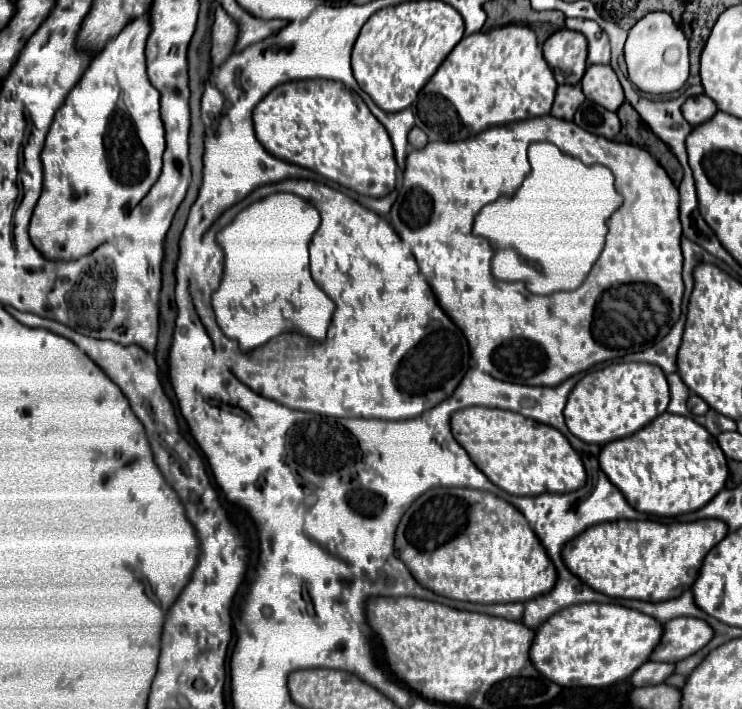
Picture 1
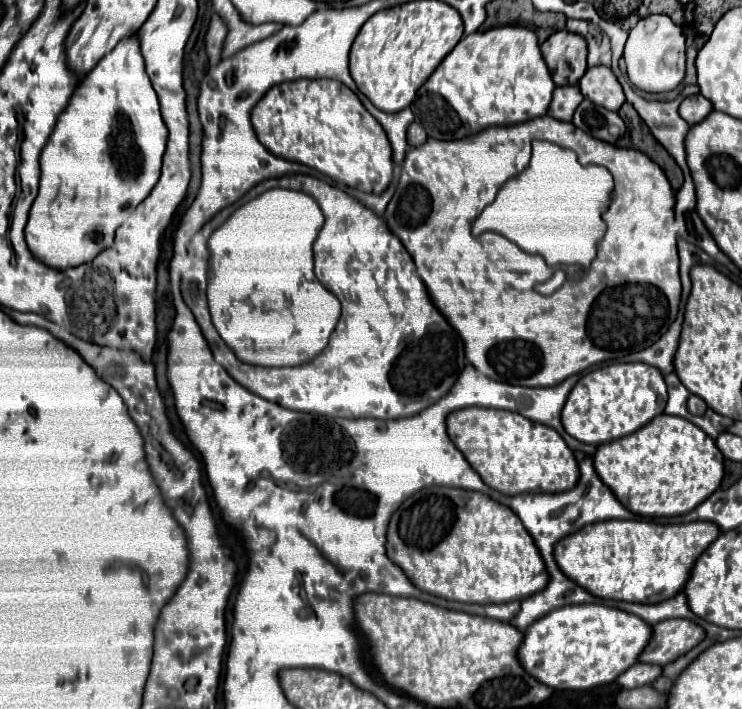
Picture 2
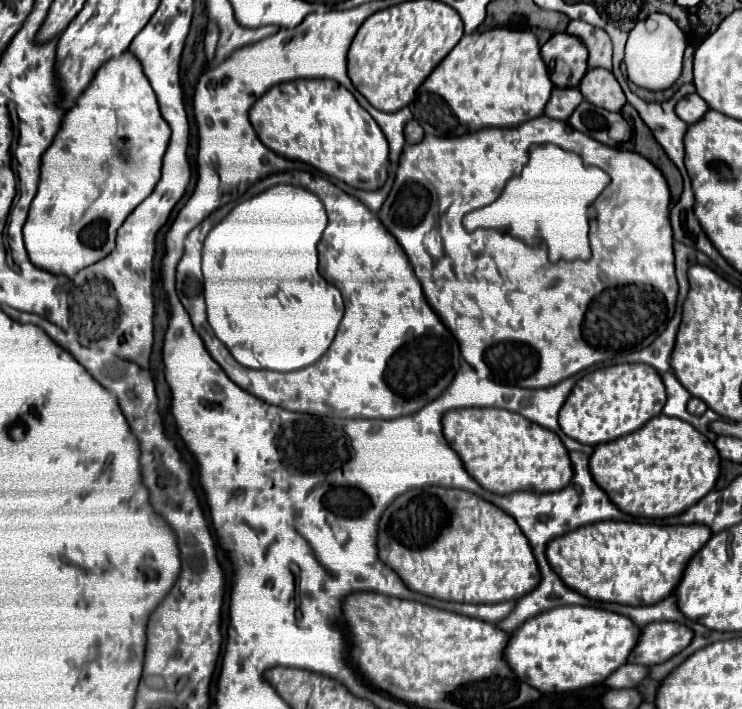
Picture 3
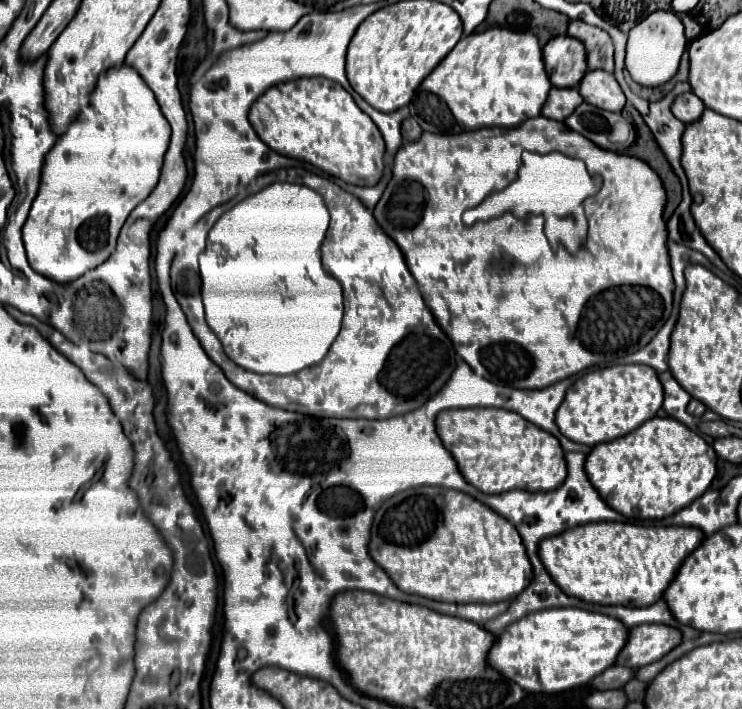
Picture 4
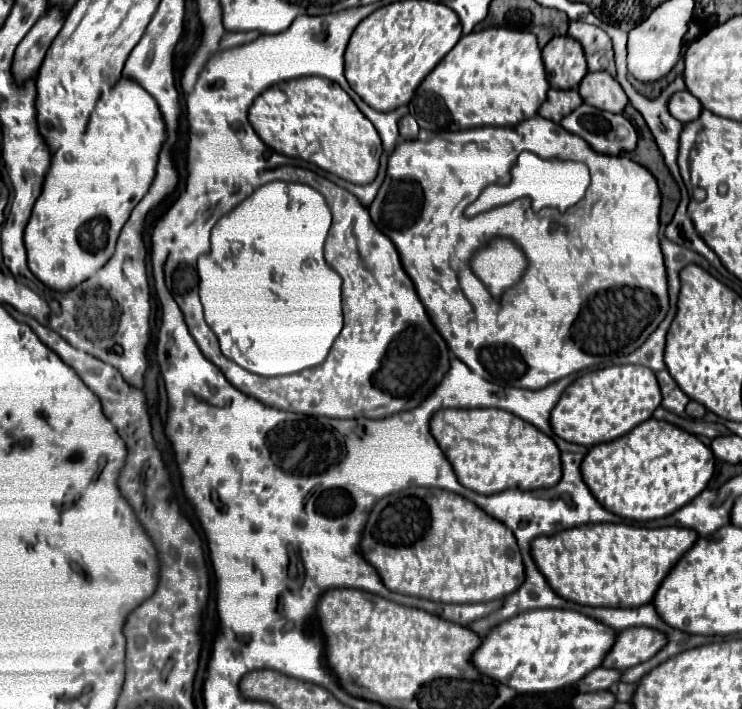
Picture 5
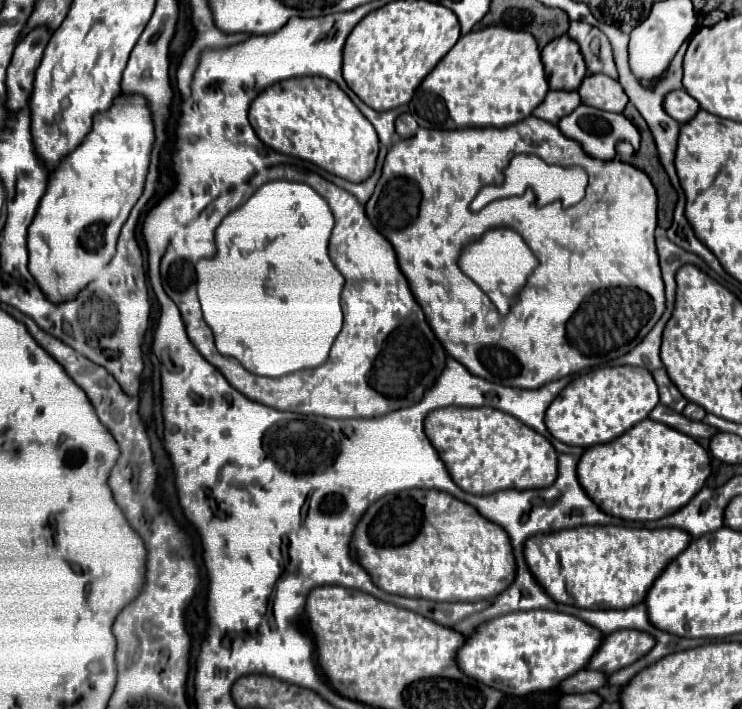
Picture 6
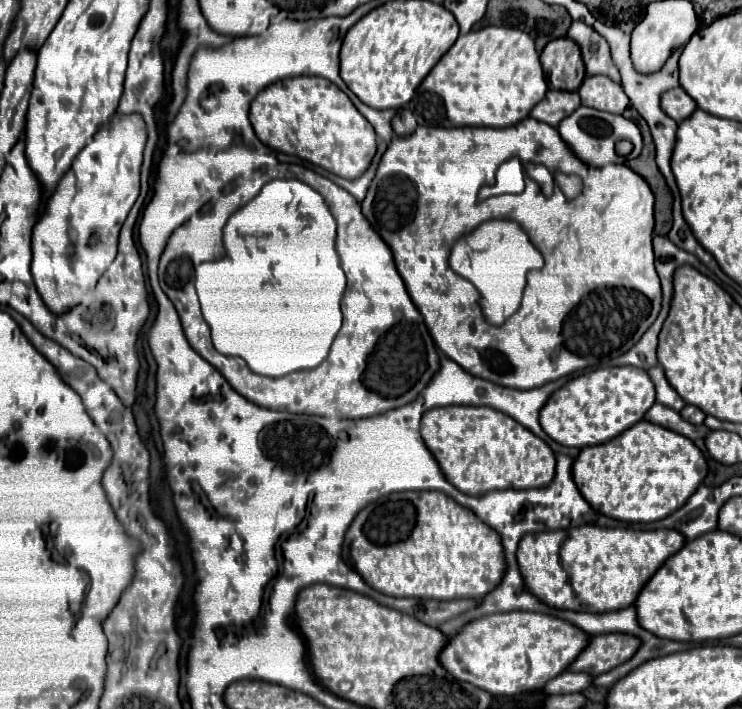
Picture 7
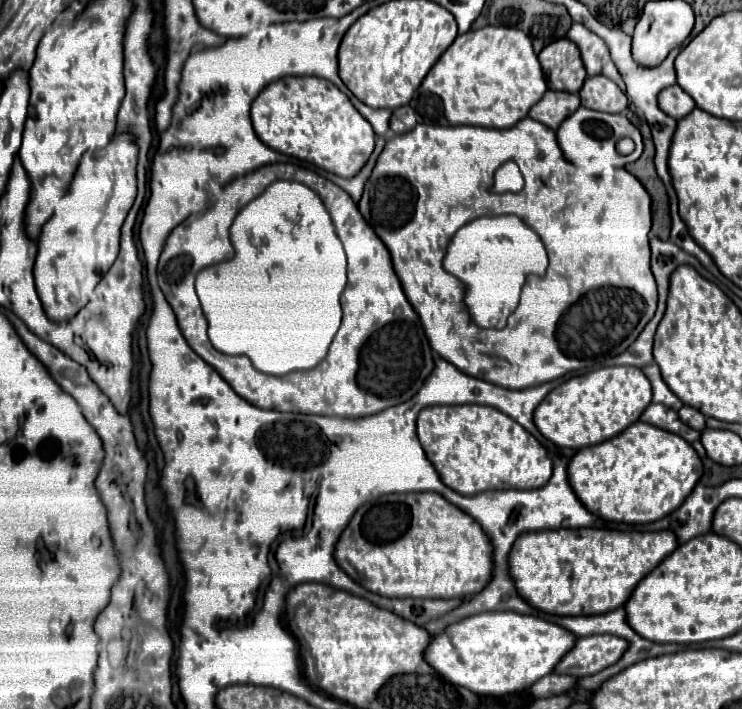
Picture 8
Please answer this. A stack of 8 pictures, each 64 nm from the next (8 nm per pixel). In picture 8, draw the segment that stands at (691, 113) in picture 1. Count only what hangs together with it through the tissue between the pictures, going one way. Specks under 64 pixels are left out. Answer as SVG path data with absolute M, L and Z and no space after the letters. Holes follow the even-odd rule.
M670 86L670 88L664 88L660 94L658 94L658 106L672 118L680 120L684 118L688 112L694 110L694 100L680 88L680 86Z

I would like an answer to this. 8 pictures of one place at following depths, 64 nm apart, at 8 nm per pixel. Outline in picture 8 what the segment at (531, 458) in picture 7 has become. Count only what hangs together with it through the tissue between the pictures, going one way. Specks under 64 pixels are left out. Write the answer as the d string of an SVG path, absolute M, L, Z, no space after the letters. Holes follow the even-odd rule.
M428 406L416 420L420 444L440 474L440 480L458 494L472 496L502 488L540 488L552 476L552 460L544 446L516 420L490 406Z

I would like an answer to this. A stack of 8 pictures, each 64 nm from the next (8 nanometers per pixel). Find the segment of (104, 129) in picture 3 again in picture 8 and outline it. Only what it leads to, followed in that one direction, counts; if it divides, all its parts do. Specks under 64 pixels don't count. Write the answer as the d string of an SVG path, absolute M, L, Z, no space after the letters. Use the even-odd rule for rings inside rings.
M116 134L104 148L86 152L68 196L42 228L34 280L44 312L52 322L72 320L116 260L120 228L136 198L136 156L138 148L130 134Z

